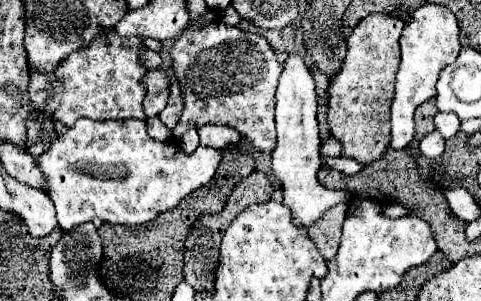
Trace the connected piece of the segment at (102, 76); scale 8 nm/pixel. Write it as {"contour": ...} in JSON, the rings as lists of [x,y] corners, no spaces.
{"contour":[[[101,32],[97,38],[89,42],[89,46],[83,46],[79,52],[69,54],[57,64],[57,72],[53,74],[41,74],[37,68],[29,66],[29,100],[31,100],[31,110],[33,114],[25,120],[25,152],[31,154],[33,158],[41,156],[49,148],[49,138],[41,126],[43,120],[49,122],[63,122],[67,128],[71,128],[79,118],[91,118],[91,120],[129,120],[129,118],[139,118],[147,120],[143,112],[143,98],[145,98],[145,84],[141,82],[143,76],[147,74],[147,66],[141,62],[143,58],[145,44],[141,38],[121,38],[117,32]]]}

